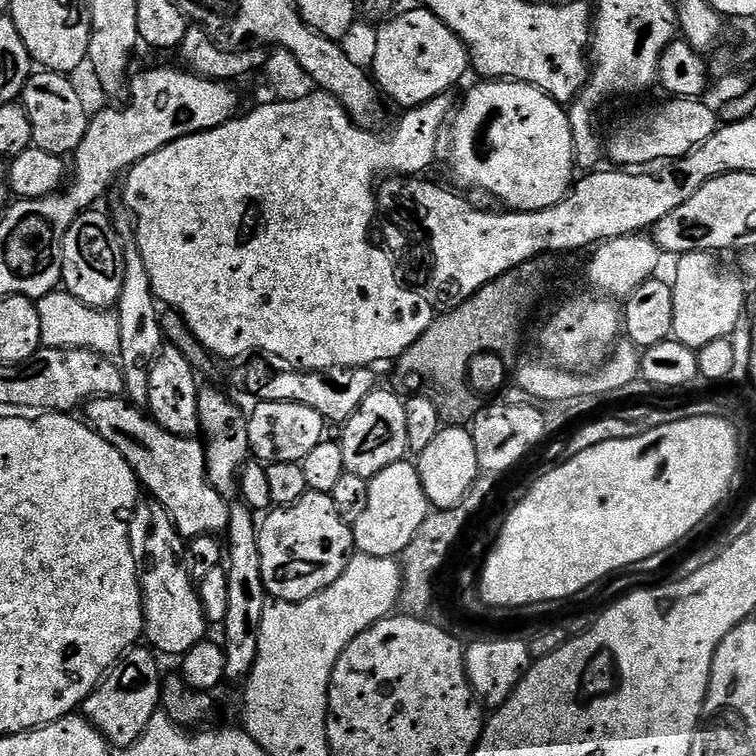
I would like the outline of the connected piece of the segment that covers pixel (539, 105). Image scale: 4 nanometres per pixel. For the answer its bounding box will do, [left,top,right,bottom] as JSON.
[448,80,574,212]

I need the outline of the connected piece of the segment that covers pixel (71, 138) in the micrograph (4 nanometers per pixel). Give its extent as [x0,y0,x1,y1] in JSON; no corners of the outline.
[19,70,90,158]

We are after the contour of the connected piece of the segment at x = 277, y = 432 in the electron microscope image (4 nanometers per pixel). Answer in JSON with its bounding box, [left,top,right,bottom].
[247,400,326,466]

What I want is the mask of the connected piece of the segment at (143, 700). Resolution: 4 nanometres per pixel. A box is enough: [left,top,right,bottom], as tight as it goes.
[82,647,162,749]

